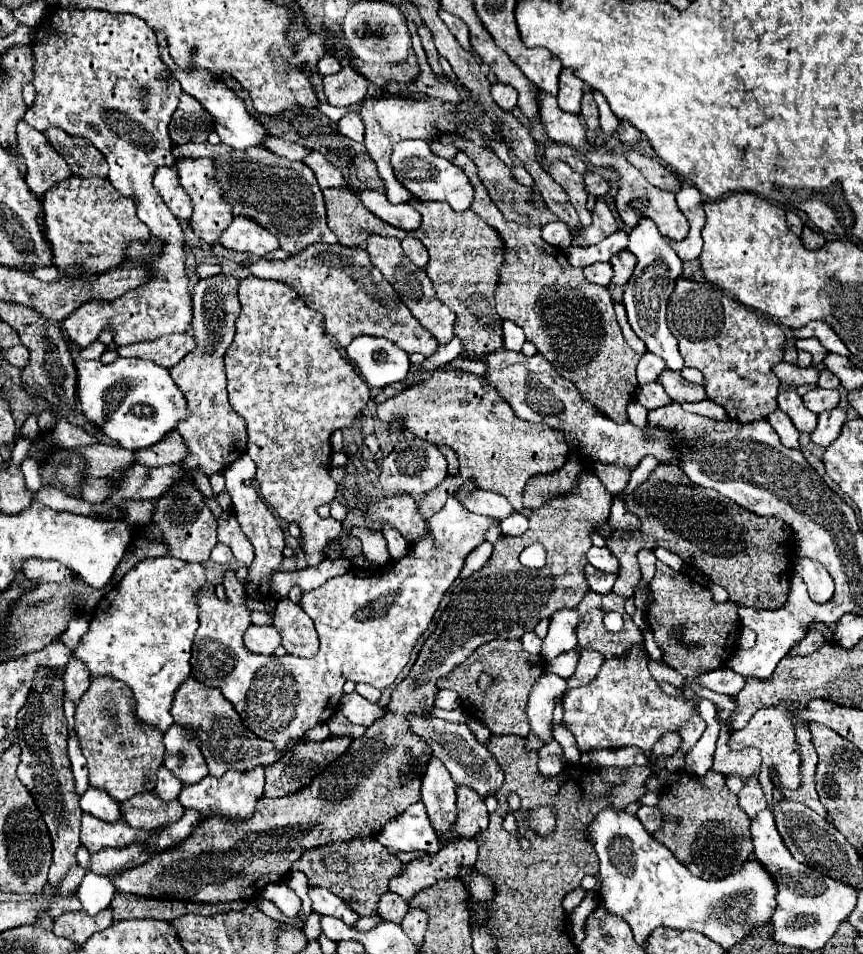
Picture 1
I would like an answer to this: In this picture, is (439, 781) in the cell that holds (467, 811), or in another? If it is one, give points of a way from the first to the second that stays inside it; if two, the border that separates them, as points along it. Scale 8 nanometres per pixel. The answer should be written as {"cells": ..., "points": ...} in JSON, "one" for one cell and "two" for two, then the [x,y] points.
{"cells":"two","points":[[455,840],[453,826],[456,824],[457,819],[457,786]]}

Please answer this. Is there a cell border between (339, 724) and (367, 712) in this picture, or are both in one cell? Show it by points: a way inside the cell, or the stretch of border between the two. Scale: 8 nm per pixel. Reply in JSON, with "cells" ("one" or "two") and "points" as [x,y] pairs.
{"cells":"two","points":[[339,710],[350,723],[363,725],[367,728]]}

